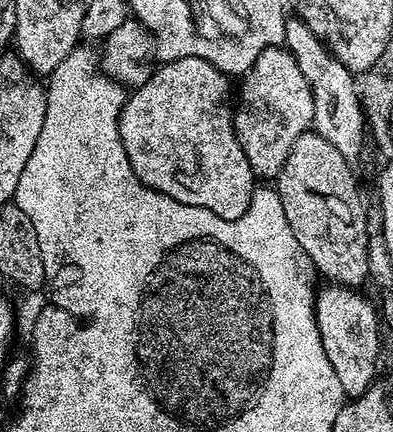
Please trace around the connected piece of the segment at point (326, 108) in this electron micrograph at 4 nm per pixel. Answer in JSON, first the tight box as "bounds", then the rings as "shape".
{"bounds":[284,17,368,163],"shape":[[[291,17],[285,21],[284,46],[291,52],[301,67],[302,74],[310,82],[314,98],[313,131],[334,145],[349,163],[355,163],[364,150],[364,138],[366,140],[368,136],[355,75],[334,59],[331,52],[299,17]]]}

